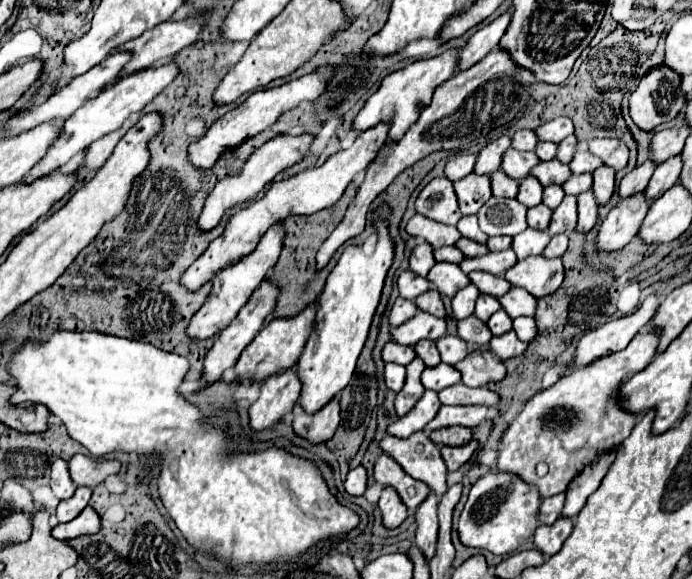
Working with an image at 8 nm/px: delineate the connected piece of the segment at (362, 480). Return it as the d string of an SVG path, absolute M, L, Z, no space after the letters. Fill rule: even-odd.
M356 467L348 473L346 481L344 481L344 489L348 495L362 495L366 491L366 469L364 467Z

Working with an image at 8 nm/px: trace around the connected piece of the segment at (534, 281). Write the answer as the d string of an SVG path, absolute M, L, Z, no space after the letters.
M542 255L526 257L508 269L504 279L514 287L526 289L534 297L546 297L562 285L564 267L560 259L546 259Z

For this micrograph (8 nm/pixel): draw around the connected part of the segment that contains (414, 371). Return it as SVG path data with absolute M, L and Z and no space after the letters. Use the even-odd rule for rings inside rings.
M416 357L406 365L406 383L394 401L394 411L400 417L408 413L408 409L412 409L412 405L416 405L418 397L424 393L424 387L420 385L420 373L424 371L424 367L426 365L420 361L420 357Z

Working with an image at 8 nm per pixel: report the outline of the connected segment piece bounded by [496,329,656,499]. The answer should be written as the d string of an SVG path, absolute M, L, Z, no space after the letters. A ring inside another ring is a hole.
M646 333L636 335L626 349L612 353L608 357L602 357L602 361L594 361L588 365L588 369L578 369L570 375L560 377L552 387L536 393L522 409L522 413L510 423L508 431L502 437L502 445L498 449L498 459L496 459L496 473L514 473L518 475L524 483L534 485L540 493L540 499L564 493L568 483L582 473L582 469L594 461L598 455L602 455L608 449L618 447L632 431L632 427L638 423L638 415L624 413L616 405L618 389L624 385L632 375L642 371L656 355L656 333ZM544 461L550 469L544 477L536 477L536 465Z

